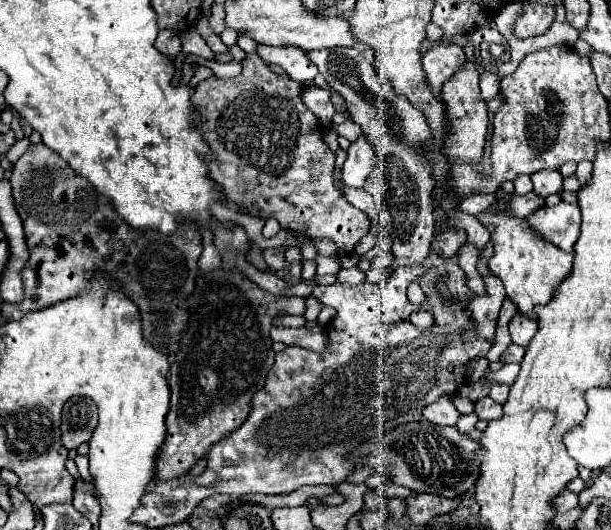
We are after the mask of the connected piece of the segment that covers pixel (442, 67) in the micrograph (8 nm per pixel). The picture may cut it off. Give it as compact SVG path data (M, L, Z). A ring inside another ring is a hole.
M436 46L422 58L422 66L428 78L428 86L434 94L442 92L446 80L450 80L464 64L464 52L458 46Z

